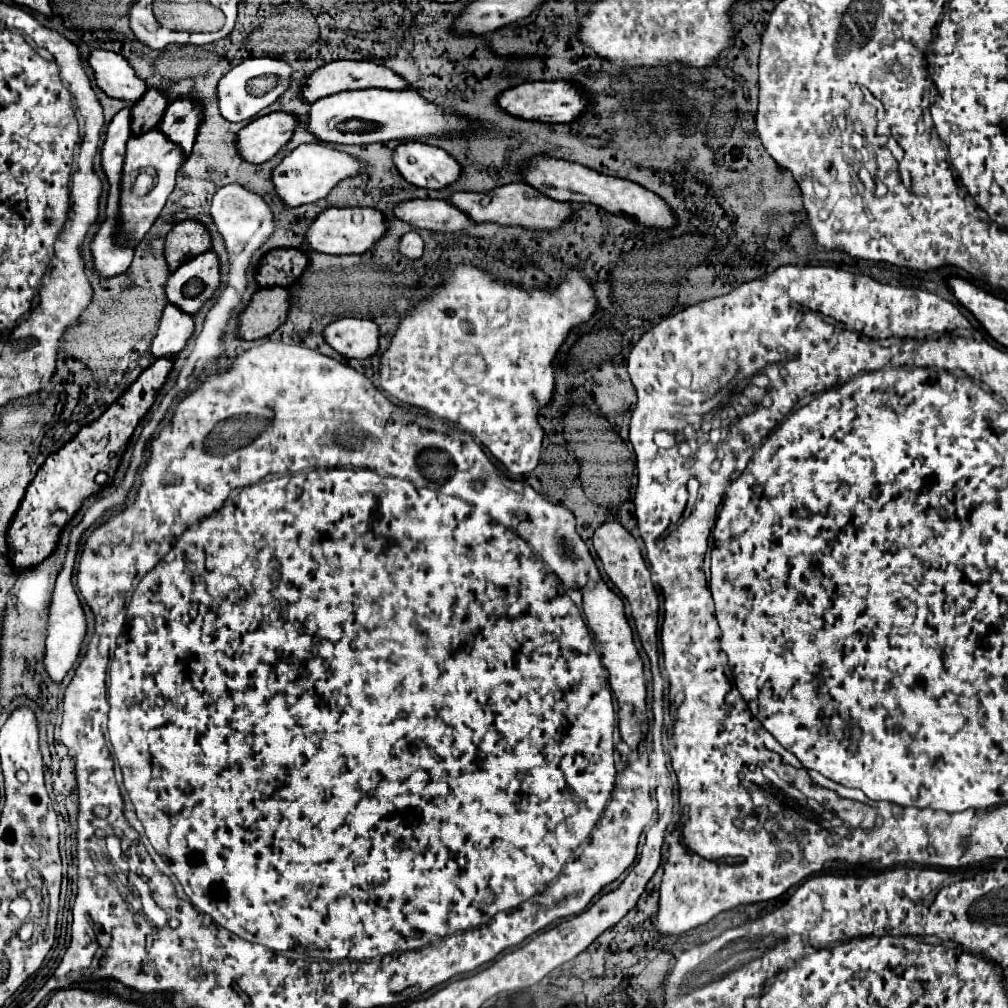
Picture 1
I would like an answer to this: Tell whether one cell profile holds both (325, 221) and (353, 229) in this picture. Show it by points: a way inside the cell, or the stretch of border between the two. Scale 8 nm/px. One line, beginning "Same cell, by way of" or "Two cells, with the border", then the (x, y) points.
Same cell, by way of (339, 227)

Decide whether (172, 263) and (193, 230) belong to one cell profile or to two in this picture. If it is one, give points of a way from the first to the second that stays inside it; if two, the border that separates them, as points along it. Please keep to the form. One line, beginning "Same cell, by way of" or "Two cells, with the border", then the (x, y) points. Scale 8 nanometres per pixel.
Same cell, by way of (181, 231)

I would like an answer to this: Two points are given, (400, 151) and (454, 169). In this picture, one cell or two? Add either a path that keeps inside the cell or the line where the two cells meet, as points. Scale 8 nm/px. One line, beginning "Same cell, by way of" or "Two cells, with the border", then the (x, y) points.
Same cell, by way of (453, 168)

